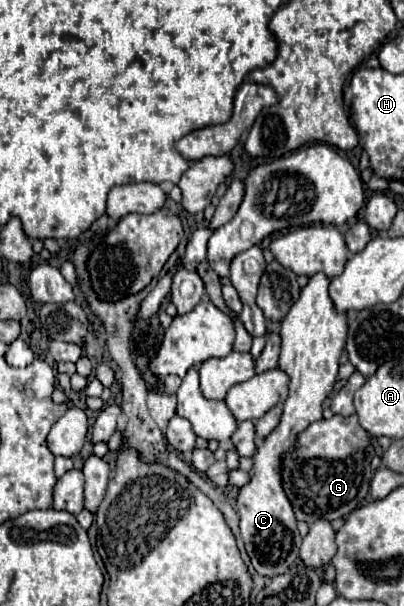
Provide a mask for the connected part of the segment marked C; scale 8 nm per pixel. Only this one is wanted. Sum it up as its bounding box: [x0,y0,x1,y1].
[237,273,347,577]

